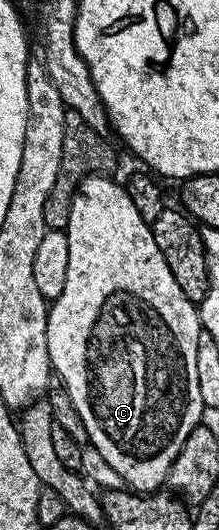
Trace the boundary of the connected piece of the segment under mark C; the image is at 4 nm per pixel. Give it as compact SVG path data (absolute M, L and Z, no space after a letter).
M90 176L81 181L81 185L73 194L73 203L71 204L71 220L66 228L65 235L67 236L67 284L63 286L63 292L49 306L49 319L47 320L47 352L52 369L59 377L60 385L64 386L65 390L71 396L71 400L75 404L75 409L79 411L79 416L83 416L83 424L87 424L87 436L89 437L89 446L99 452L99 456L103 456L103 460L107 460L107 464L111 464L111 468L115 468L115 472L119 472L119 476L123 476L125 486L132 488L137 492L157 492L166 485L169 477L169 469L171 464L179 456L179 452L183 448L183 444L187 440L187 436L191 436L193 429L200 423L202 404L199 396L199 372L195 368L195 356L197 355L197 345L199 344L199 336L203 333L201 329L201 316L198 307L187 296L183 296L183 288L179 288L179 284L175 284L175 276L171 276L171 268L167 268L167 260L163 260L163 252L159 252L159 244L155 244L153 239L153 231L151 226L144 222L139 216L139 211L135 208L131 196L128 194L126 187L120 182L112 182L114 179L109 176Z

